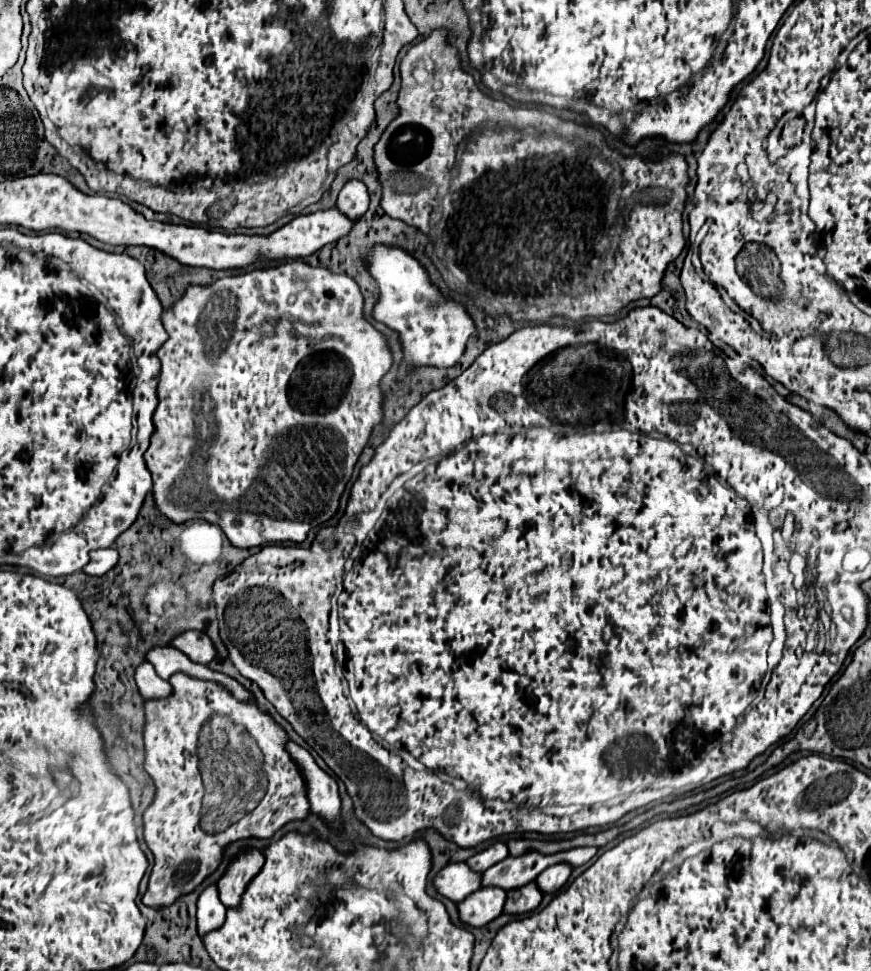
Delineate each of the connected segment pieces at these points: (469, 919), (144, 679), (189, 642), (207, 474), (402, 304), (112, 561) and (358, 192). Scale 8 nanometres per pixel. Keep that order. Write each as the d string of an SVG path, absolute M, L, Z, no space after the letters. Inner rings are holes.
M483 887L457 905L461 923L469 927L485 927L489 921L501 915L505 905L505 893L499 887Z
M141 663L135 669L135 683L139 693L143 695L143 699L163 699L171 695L171 685L167 681L163 681L155 671L151 663Z
M183 631L171 639L171 647L185 653L193 663L207 665L215 657L215 647L211 639L201 631Z
M305 261L283 263L283 265L279 265L279 267L269 267L269 269L253 269L253 271L247 271L247 273L243 273L243 275L217 279L217 281L213 281L213 283L207 285L207 287L205 287L205 285L189 285L189 287L185 289L183 297L177 299L177 301L169 307L169 311L163 311L161 323L163 323L165 331L169 333L169 339L167 339L167 341L159 347L159 351L157 351L157 357L159 357L159 361L161 361L159 383L157 383L159 405L157 405L157 409L155 409L155 413L153 413L155 433L151 435L151 445L149 445L149 449L145 451L145 465L147 465L147 469L149 469L151 477L153 477L153 489L151 489L151 491L153 491L153 501L155 501L157 509L159 509L159 513L165 515L165 517L167 517L171 523L175 523L175 525L185 523L185 521L191 521L191 519L203 519L203 521L207 521L207 523L215 523L215 525L219 525L219 527L223 529L223 533L227 535L227 539L231 541L231 545L233 545L233 547L239 547L239 549L263 547L265 543L283 543L283 541L303 543L311 529L315 529L315 527L319 527L319 525L325 525L325 523L337 513L337 509L339 509L339 499L341 499L341 495L343 495L343 491L345 491L345 485L349 483L349 479L351 479L351 475L353 475L353 467L355 467L359 455L363 453L363 449L365 449L365 445L367 445L367 441L369 441L369 437L371 437L373 427L383 421L385 391L379 387L379 383L381 383L381 379L387 375L387 371L389 371L391 365L393 365L393 353L391 353L391 349L389 349L387 337L385 337L381 331L377 331L377 329L365 319L365 315L363 315L363 293L361 293L361 289L359 289L357 281L351 279L349 275L333 273L333 271L329 271L327 267L313 267L313 265L305 263ZM307 357L311 357L313 361L309 363ZM305 363L309 363L309 365L307 365L307 373L313 369L313 363L319 365L319 367L315 367L315 371L317 371L315 375L317 375L317 377L305 377Z
M375 245L367 255L367 261L371 275L379 283L381 291L381 299L375 305L373 315L377 321L385 323L401 335L401 343L405 349L401 377L407 373L407 367L417 365L453 367L463 355L467 339L475 331L473 319L469 319L465 307L455 301L443 299L439 289L429 281L423 265L403 249Z
M109 547L109 549L99 549L99 551L91 551L89 553L89 563L83 567L83 573L87 575L105 575L109 569L113 569L117 565L119 553L117 549Z
M357 179L349 181L349 183L341 189L335 207L337 207L347 219L359 221L359 219L365 215L367 207L369 207L367 187L365 187L361 181L357 181Z

